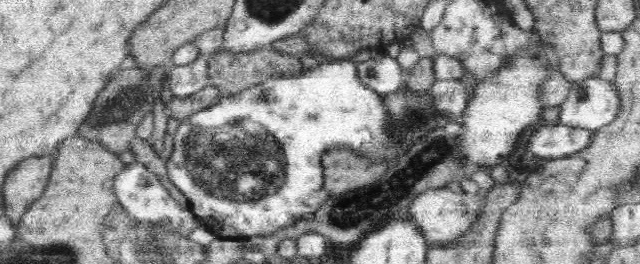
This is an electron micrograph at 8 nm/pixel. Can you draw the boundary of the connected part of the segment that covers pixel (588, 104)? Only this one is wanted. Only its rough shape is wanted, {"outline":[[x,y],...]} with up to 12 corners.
{"outline":[[589,77],[573,84],[559,123],[590,130],[619,113],[613,82]]}

